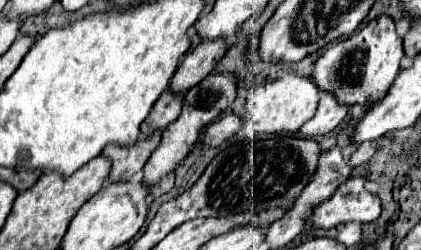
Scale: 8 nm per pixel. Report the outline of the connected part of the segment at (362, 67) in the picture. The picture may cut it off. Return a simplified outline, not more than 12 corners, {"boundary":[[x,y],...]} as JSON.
{"boundary":[[394,20],[328,46],[312,82],[344,106],[380,102],[400,72]]}

